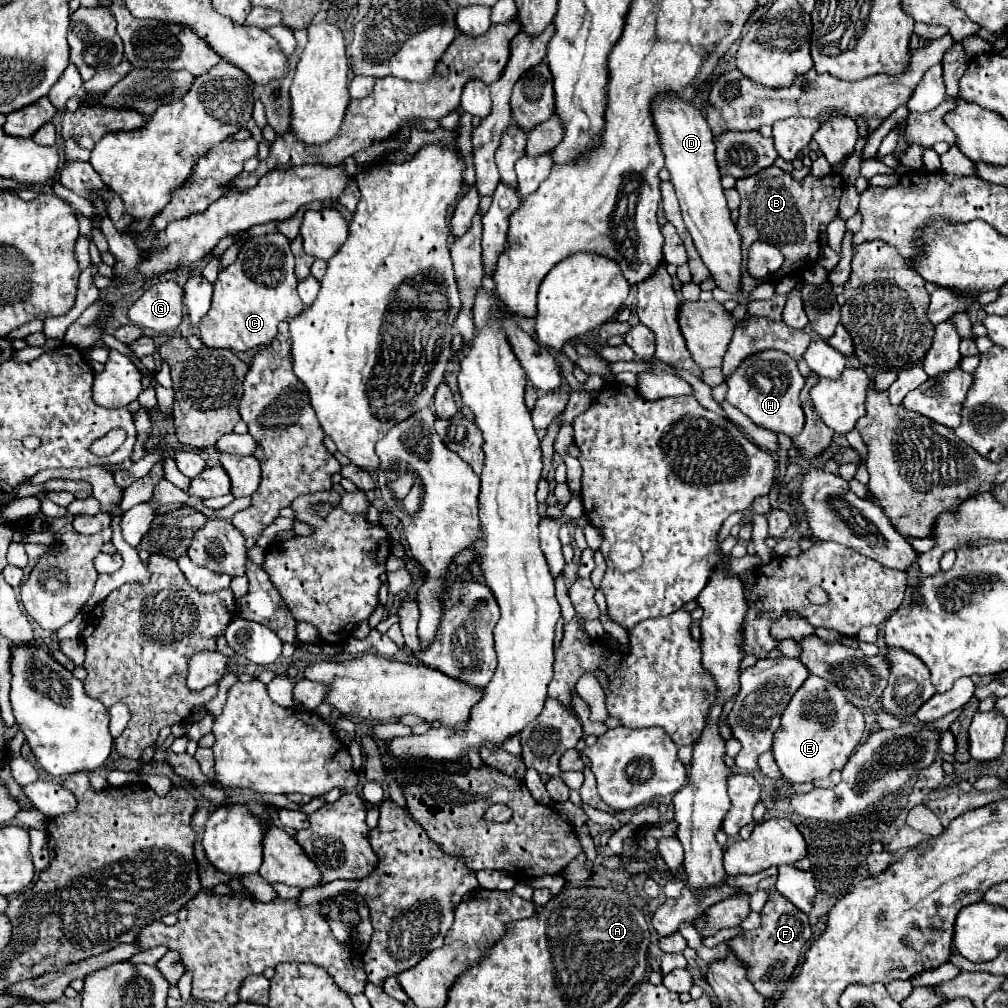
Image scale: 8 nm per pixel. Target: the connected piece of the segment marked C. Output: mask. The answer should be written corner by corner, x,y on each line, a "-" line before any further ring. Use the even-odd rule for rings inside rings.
282,233
250,239
240,249
238,259
218,273
212,307
198,327
202,343
206,347
222,347
232,351
250,351
268,345
278,333
278,323
298,317
304,309
296,283
294,255
290,251
290,241

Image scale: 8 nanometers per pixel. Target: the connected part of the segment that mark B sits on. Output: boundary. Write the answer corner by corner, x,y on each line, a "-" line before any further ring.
776,165
752,177
738,179
736,189
742,197
742,203
736,229
742,235
744,259
748,257
748,247
754,241
764,239
776,245
784,255
780,277
790,273
802,273
806,267
816,263
820,255
820,239
818,239
820,225
830,223
838,215
842,187
844,179
838,173
828,173
826,177
808,175
804,181
796,181

